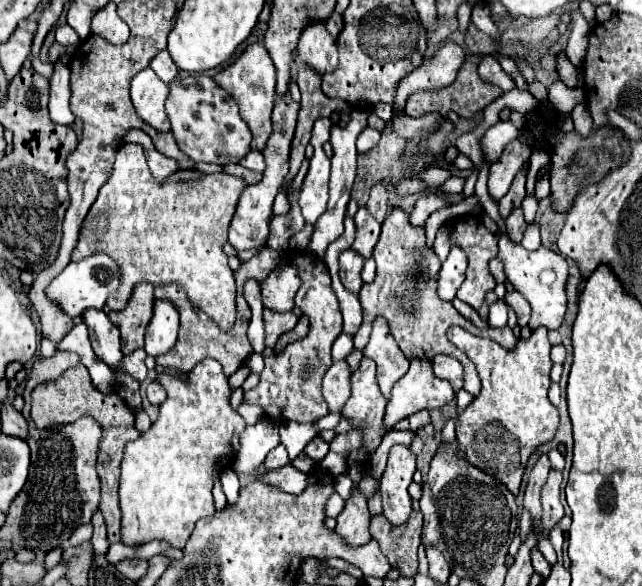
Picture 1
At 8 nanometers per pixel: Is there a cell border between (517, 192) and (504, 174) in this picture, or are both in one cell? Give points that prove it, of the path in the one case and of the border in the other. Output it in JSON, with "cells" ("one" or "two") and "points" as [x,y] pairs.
{"cells":"two","points":[[497,201],[500,201],[500,198],[503,198],[508,193],[520,168],[527,166]]}

